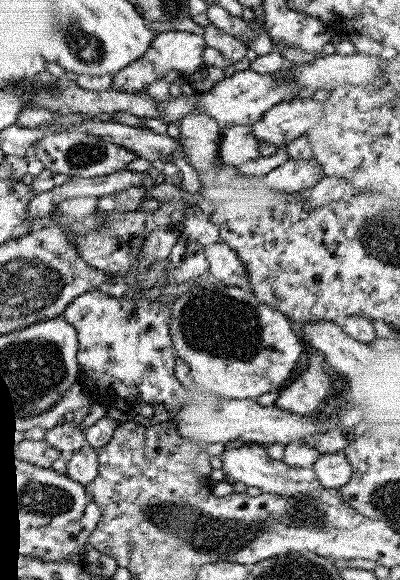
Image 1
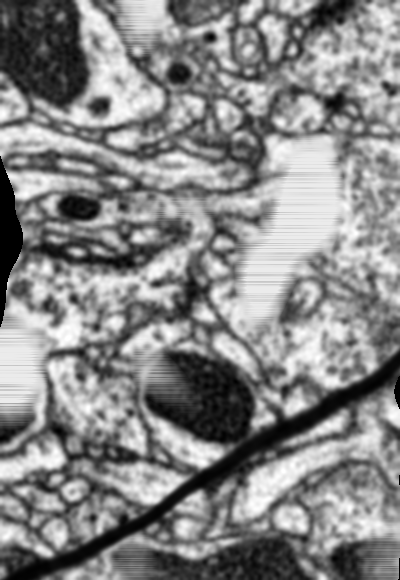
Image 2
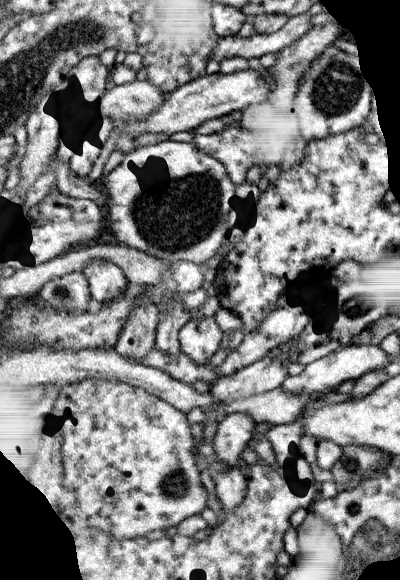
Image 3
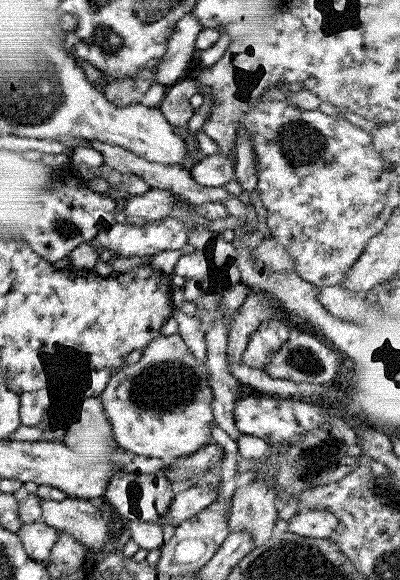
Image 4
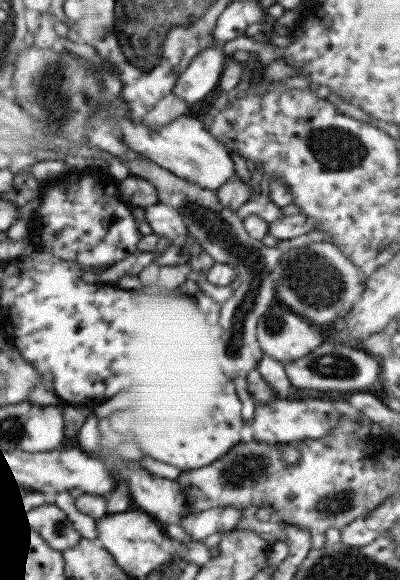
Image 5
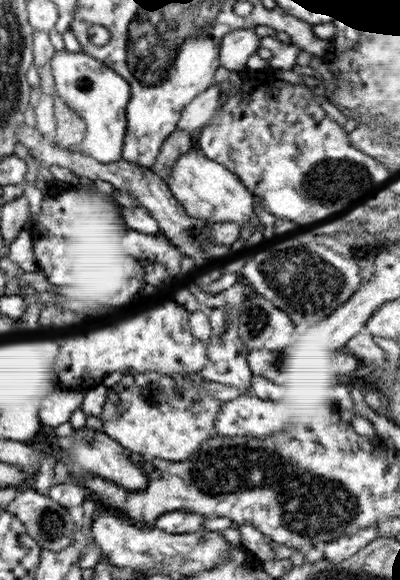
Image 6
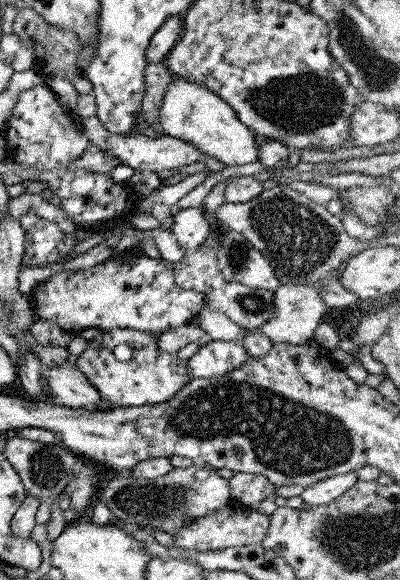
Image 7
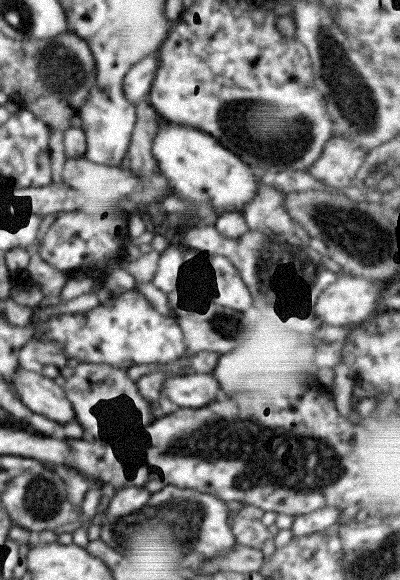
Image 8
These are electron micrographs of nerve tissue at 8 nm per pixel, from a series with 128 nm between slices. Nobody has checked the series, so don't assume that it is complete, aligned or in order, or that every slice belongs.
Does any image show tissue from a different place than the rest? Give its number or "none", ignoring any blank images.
none

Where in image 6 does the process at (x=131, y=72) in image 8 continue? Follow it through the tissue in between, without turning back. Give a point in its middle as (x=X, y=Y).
(x=200, y=111)

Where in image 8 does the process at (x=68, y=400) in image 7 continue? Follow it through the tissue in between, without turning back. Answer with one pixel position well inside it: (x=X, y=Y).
(x=42, y=395)

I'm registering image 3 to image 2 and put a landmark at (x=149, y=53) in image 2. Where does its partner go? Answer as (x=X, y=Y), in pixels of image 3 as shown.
(x=390, y=470)

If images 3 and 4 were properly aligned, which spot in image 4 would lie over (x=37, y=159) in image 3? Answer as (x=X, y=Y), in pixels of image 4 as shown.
(x=270, y=500)

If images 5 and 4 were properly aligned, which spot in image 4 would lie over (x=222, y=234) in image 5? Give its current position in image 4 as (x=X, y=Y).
(x=185, y=225)

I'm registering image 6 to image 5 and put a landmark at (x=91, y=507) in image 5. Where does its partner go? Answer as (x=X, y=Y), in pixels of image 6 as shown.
(x=72, y=498)

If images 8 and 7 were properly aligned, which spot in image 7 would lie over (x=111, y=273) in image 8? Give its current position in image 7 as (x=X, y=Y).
(x=124, y=244)

